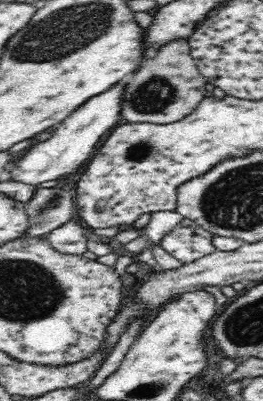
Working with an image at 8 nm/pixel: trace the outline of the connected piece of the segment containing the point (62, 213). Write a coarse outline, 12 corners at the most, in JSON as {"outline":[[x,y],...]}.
{"outline":[[36,188],[25,203],[30,227],[22,236],[46,237],[77,211],[75,194]]}

